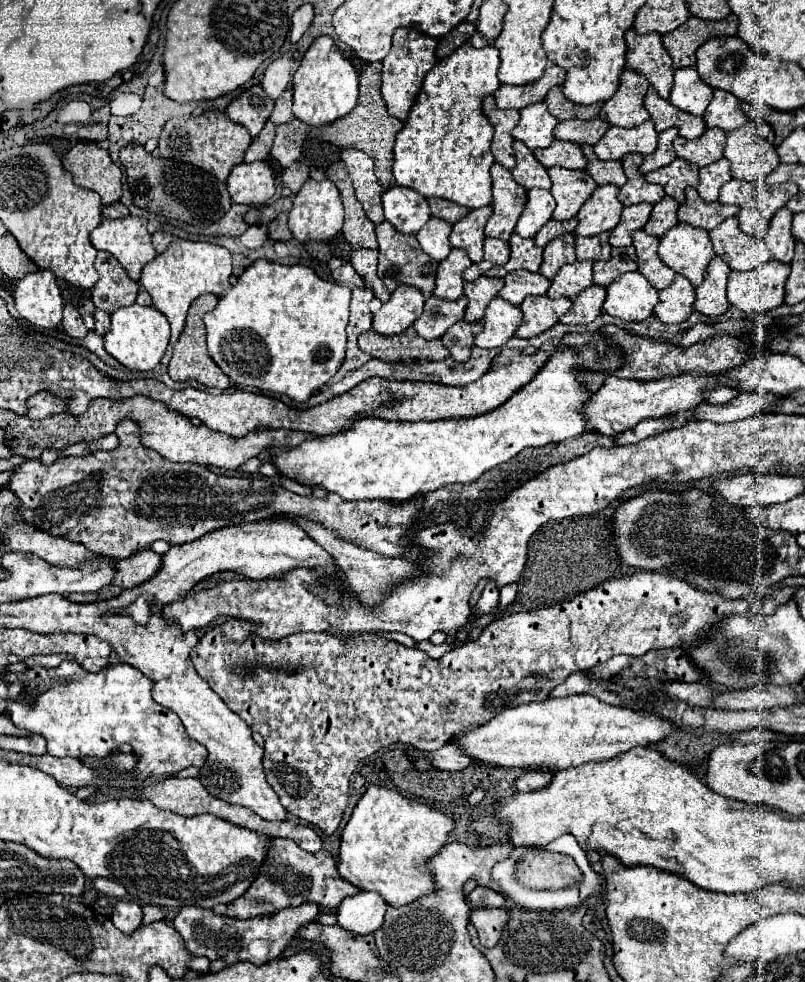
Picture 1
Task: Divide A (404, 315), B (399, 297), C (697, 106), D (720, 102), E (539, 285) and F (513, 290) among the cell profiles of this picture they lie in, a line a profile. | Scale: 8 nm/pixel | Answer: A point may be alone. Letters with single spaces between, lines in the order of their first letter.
A B
C
D
E F

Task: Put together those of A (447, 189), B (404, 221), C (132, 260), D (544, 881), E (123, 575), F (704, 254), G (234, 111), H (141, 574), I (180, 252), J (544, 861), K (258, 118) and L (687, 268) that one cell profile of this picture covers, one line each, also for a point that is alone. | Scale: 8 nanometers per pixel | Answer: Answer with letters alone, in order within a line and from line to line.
A
B
C
D J
E H
F L
G K
I

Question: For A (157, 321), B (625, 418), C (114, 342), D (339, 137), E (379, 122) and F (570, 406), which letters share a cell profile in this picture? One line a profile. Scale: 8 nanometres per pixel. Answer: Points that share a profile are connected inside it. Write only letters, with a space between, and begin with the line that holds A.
A C
B
D E
F

